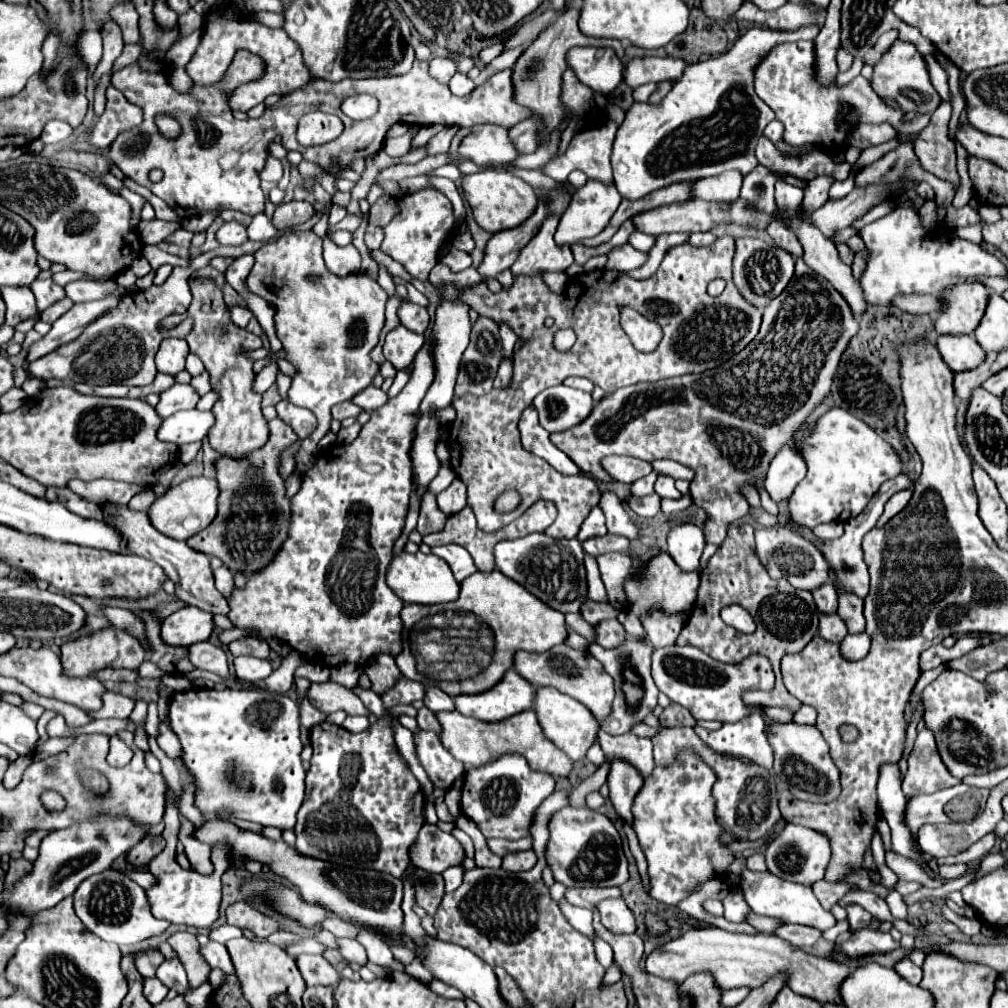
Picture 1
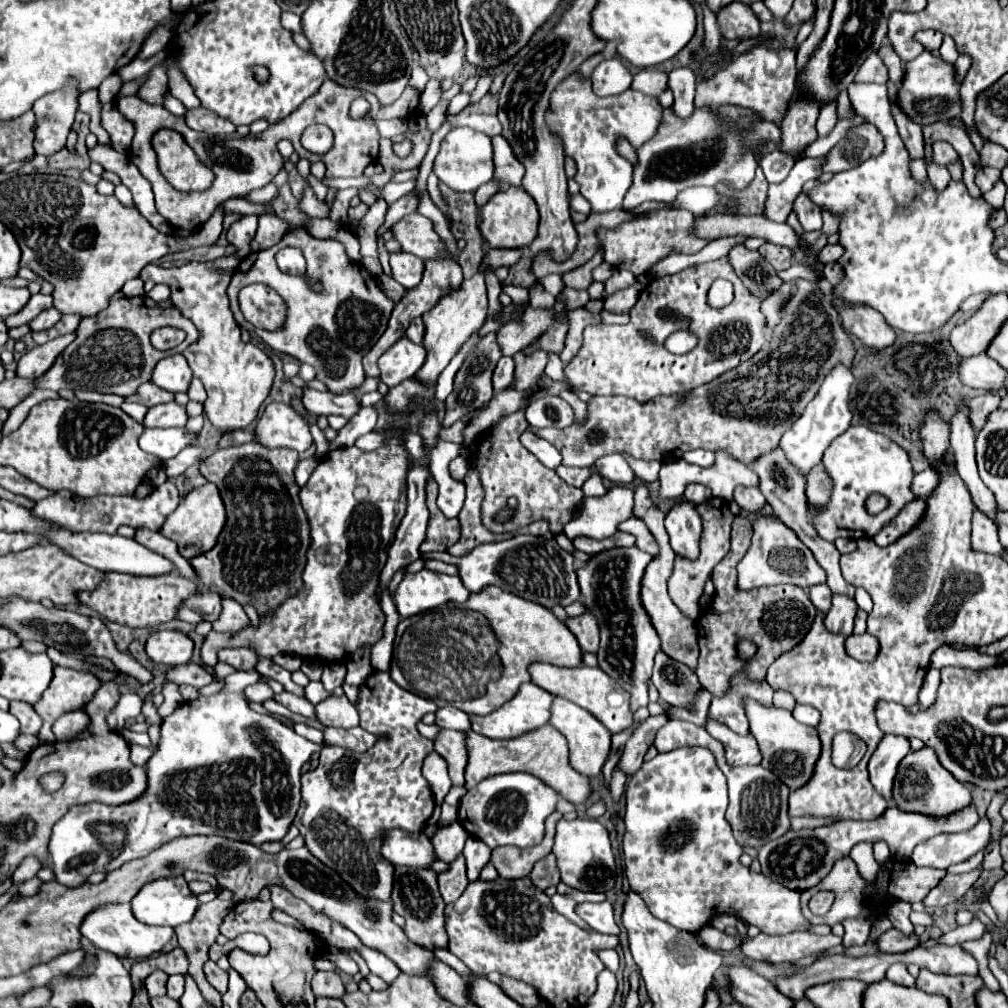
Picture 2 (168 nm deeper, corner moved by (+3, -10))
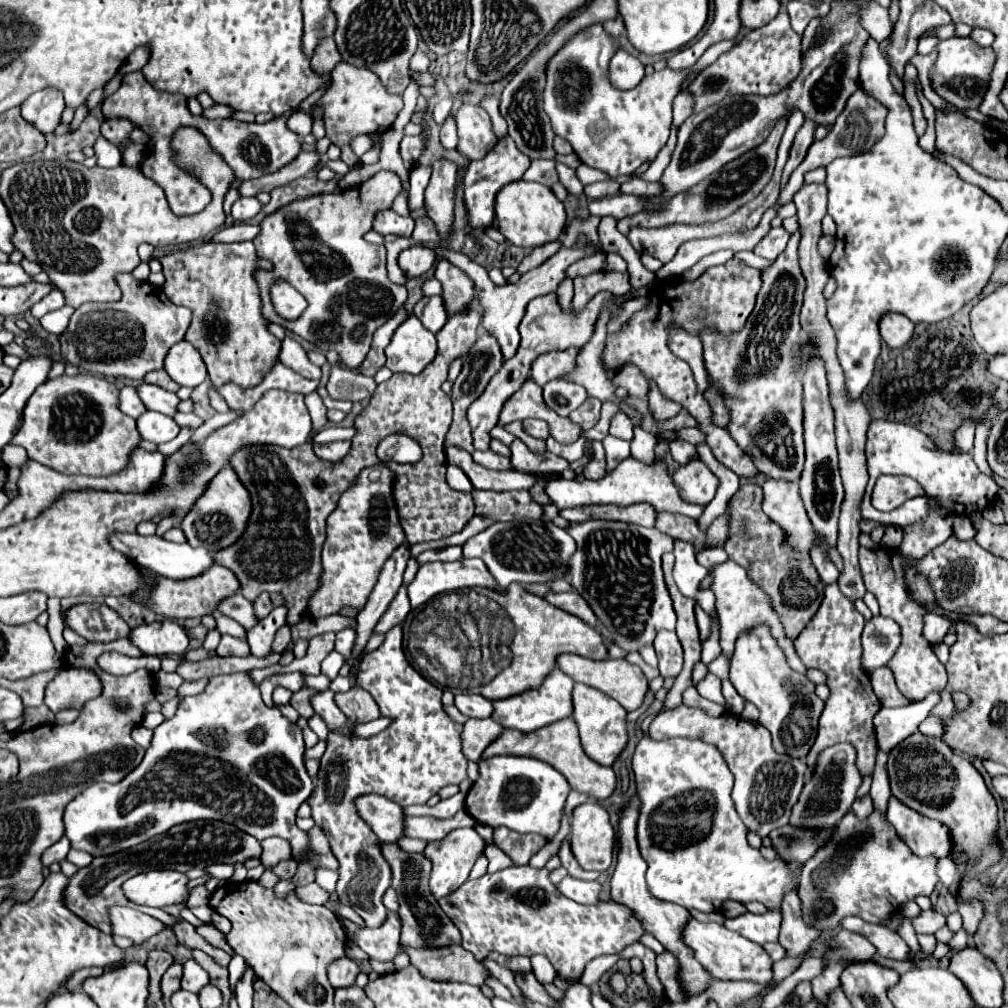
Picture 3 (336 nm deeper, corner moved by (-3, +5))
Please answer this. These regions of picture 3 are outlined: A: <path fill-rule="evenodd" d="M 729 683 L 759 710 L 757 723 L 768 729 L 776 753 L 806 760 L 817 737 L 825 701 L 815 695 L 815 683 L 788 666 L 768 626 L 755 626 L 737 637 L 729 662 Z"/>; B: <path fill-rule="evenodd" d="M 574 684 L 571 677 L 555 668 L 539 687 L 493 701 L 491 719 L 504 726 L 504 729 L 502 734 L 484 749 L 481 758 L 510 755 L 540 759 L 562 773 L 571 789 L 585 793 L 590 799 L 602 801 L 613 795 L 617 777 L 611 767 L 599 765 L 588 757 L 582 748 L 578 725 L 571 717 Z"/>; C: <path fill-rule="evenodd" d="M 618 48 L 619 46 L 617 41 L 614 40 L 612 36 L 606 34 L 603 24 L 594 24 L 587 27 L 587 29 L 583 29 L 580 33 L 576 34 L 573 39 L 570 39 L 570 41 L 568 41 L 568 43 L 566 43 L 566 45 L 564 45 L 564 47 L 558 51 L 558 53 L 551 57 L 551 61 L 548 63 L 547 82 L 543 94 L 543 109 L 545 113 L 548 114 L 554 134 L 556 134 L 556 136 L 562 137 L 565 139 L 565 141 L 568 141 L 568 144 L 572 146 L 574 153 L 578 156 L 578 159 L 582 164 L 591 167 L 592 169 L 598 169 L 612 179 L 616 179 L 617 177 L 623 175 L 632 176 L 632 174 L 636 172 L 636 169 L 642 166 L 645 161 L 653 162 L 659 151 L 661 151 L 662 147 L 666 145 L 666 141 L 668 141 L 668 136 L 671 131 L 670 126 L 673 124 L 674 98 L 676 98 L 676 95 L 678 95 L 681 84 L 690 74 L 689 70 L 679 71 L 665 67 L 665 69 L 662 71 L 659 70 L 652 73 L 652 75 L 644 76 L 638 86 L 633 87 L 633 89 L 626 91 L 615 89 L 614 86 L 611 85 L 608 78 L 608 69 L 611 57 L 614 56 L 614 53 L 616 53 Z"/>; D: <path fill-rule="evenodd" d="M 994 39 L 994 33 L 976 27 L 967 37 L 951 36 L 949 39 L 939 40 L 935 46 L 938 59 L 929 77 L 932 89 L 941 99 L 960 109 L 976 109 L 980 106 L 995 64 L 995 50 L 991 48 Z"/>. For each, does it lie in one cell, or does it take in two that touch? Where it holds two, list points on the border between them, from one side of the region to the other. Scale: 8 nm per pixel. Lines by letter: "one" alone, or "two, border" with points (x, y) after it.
A: one
B: two, border (570, 716), (560, 718), (529, 732), (511, 727), (504, 728)
C: one
D: two, border (967, 36), (981, 46), (987, 45), (990, 47)

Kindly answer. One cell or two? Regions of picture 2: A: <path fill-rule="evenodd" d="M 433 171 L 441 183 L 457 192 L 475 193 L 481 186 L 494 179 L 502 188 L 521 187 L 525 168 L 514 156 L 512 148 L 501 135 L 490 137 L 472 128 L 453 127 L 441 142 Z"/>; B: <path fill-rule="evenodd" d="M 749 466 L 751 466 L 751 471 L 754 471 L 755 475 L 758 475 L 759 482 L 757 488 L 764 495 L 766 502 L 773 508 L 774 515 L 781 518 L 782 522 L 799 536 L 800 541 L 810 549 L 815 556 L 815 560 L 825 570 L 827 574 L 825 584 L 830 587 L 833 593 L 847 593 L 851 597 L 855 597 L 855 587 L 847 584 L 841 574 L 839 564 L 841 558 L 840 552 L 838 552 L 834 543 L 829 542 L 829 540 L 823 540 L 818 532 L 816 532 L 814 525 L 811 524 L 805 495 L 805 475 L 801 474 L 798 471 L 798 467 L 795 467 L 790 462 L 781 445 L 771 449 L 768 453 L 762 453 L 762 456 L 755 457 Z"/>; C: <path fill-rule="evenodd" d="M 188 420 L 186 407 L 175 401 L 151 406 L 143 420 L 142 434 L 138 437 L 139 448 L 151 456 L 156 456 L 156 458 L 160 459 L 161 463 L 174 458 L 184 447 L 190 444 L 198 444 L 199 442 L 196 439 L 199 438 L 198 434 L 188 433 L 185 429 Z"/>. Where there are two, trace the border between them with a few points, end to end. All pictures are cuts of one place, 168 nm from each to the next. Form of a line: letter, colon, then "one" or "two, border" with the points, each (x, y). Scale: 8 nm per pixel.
A: two, border (491, 137), (492, 158), (493, 178)
B: one
C: two, border (143, 427), (164, 427), (184, 427)

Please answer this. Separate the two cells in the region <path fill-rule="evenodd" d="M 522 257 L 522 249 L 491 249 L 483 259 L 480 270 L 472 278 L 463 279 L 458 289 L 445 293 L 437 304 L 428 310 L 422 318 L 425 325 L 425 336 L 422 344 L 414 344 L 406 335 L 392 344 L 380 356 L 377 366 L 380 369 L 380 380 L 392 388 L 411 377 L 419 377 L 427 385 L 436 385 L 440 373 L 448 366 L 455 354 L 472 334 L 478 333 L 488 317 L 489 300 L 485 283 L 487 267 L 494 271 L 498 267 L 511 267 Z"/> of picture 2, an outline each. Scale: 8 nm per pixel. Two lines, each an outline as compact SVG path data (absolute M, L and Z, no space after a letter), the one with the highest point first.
M491 249L483 259L480 270L472 278L463 279L458 289L451 289L445 293L437 304L428 310L422 318L425 325L425 336L422 342L426 349L426 361L422 368L415 374L427 385L436 385L440 373L448 366L455 354L472 334L478 333L488 317L489 300L485 283L487 267L494 271L498 267L511 267L522 257L522 249Z
M404 335L380 356L377 363L380 380L392 388L415 377L426 361L426 356L427 352L422 344L414 344Z

